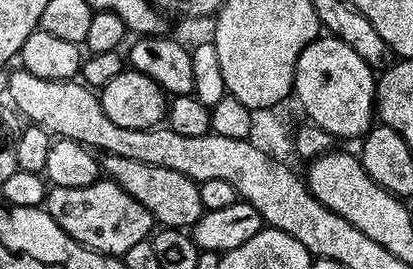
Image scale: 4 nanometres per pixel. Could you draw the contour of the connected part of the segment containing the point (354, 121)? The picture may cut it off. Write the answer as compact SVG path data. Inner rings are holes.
M320 37L299 55L295 66L294 98L299 98L310 122L325 134L339 139L355 139L367 134L373 126L375 113L376 72L372 71L345 41Z

